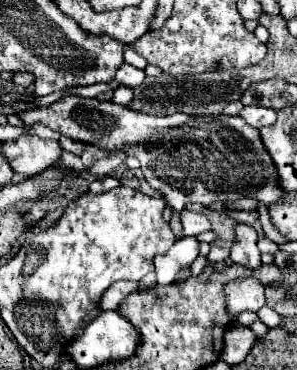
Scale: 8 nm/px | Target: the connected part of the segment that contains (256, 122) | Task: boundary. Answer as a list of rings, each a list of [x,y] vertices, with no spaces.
[[[257,105],[251,107],[243,107],[243,111],[239,113],[251,127],[261,129],[261,127],[269,127],[277,121],[277,111],[275,109],[263,109]]]

